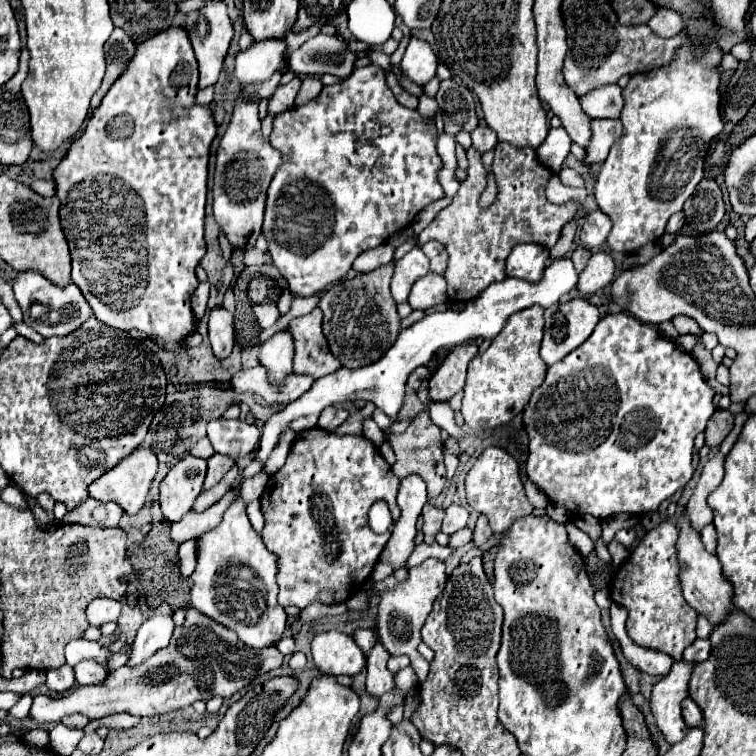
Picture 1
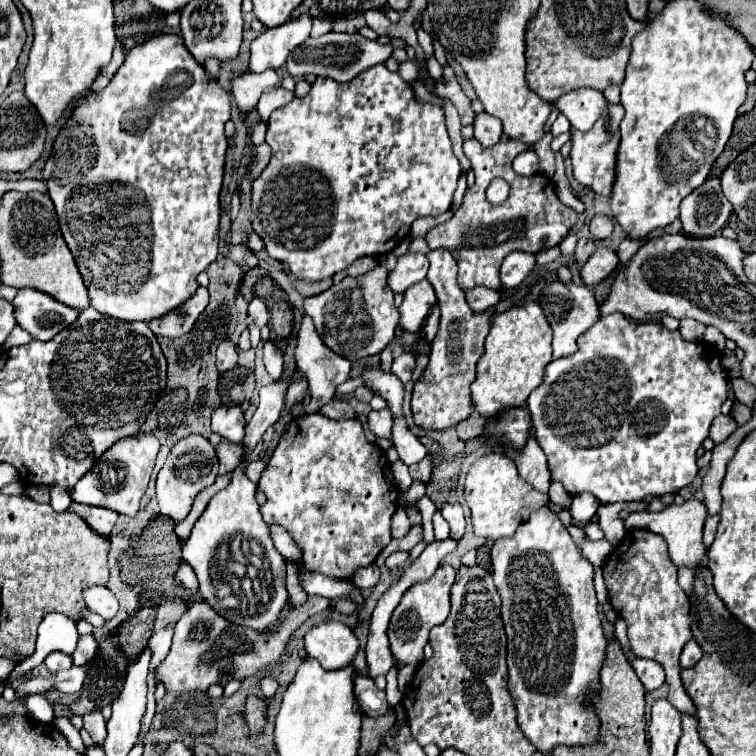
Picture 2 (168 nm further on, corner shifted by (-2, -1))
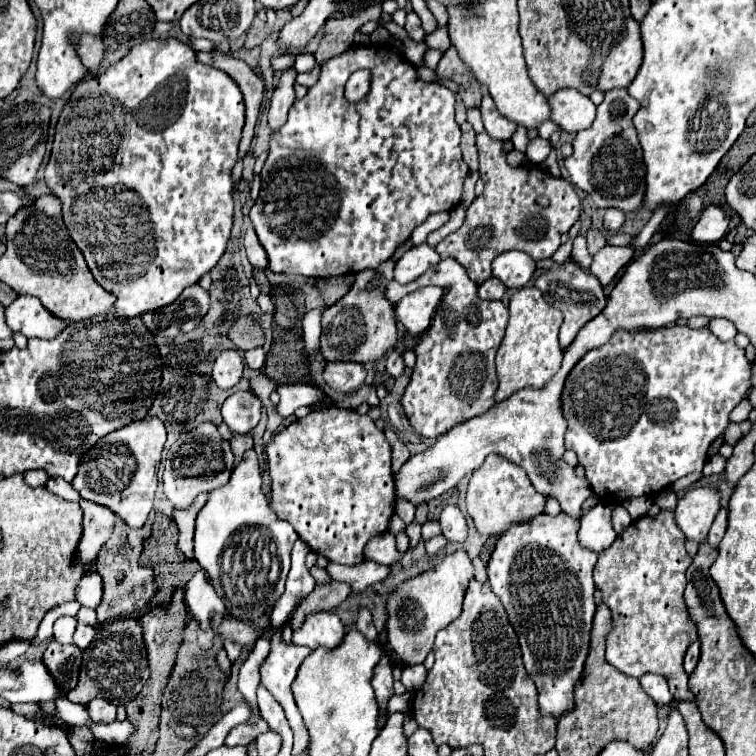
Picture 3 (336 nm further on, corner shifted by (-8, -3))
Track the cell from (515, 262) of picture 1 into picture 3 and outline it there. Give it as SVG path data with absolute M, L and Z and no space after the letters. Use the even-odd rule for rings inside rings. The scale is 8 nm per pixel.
M509 250L493 260L493 278L501 280L507 288L523 288L535 272L535 260L525 252Z

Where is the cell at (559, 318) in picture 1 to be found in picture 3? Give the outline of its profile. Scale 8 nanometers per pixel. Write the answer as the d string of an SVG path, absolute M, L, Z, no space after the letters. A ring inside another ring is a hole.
M571 260L565 262L565 264L561 264L561 266L557 266L555 270L543 272L543 274L537 278L535 286L541 290L541 294L545 296L545 300L547 300L551 306L559 308L559 310L563 312L563 316L565 316L563 326L561 326L561 332L559 332L561 348L567 348L567 346L575 340L577 332L579 332L589 320L593 320L593 318L605 308L605 304L607 304L607 298L605 298L605 292L603 292L601 282L599 282L593 274L585 272L581 266L577 266L577 264L571 262Z

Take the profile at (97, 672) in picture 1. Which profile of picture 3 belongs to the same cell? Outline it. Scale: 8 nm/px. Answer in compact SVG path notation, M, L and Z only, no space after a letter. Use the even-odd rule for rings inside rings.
M77 624L77 630L75 630L75 634L73 634L73 642L81 648L81 650L85 650L87 646L89 646L89 642L93 640L93 636L95 636L95 628L93 626L89 626L89 624Z

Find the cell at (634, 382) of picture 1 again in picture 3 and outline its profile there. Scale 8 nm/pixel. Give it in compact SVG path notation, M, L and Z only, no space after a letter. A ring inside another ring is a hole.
M665 326L657 330L619 330L611 336L609 344L603 344L601 348L589 350L575 366L575 370L569 374L569 380L565 382L565 392L563 392L563 412L567 418L567 434L565 434L565 444L569 450L577 452L579 464L585 466L585 476L595 492L595 496L605 502L605 504L621 504L631 496L653 496L659 490L671 486L675 480L691 474L691 472L701 472L707 460L707 450L711 442L727 428L729 424L729 412L745 398L747 390L751 388L751 362L745 358L745 350L735 344L735 340L721 342L717 336L709 332L709 328L693 330L689 326Z

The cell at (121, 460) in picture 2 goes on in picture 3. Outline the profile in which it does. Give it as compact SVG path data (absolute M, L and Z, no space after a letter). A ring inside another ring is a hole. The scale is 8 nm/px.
M149 418L131 422L107 436L103 436L93 448L89 448L79 462L79 470L73 478L73 488L81 498L101 504L115 512L127 526L145 524L153 510L153 496L157 490L157 468L161 450L167 440L163 420Z

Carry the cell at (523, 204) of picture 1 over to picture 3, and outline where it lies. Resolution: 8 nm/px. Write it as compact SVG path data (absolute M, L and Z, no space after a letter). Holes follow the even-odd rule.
M487 132L477 136L477 148L485 192L467 208L463 226L445 236L435 250L441 258L455 258L467 270L469 278L475 284L481 284L491 278L491 262L495 256L507 250L527 252L533 260L551 258L561 244L561 234L565 234L577 222L581 202L575 188L567 180L549 176L541 166L523 164L519 168L511 168L507 164L507 154L501 148L501 140L491 138ZM537 196L547 196L551 204L547 208L537 206Z

